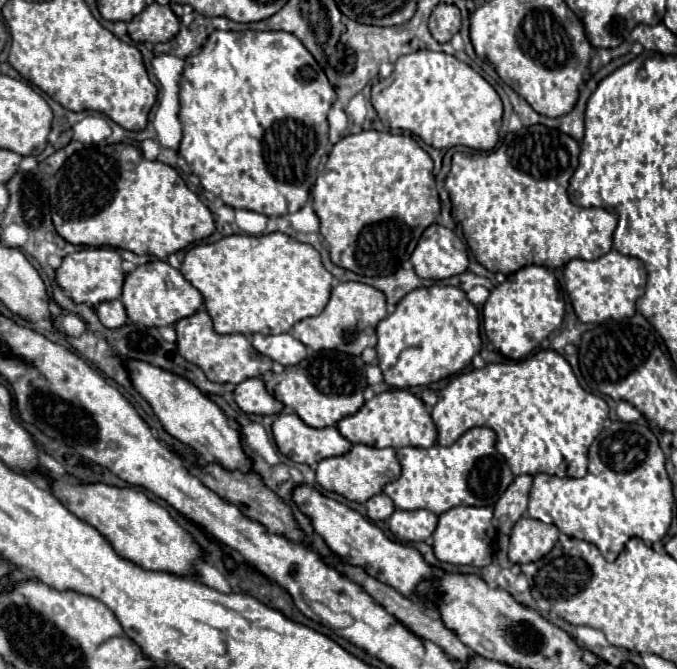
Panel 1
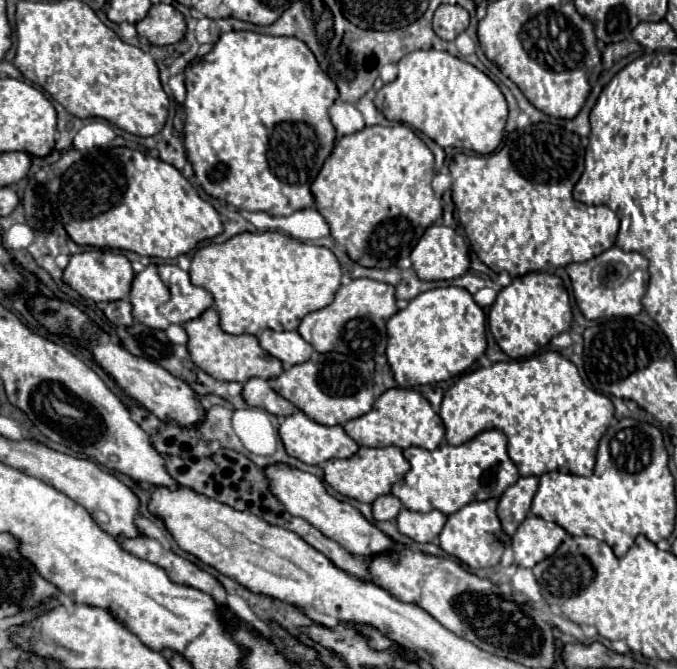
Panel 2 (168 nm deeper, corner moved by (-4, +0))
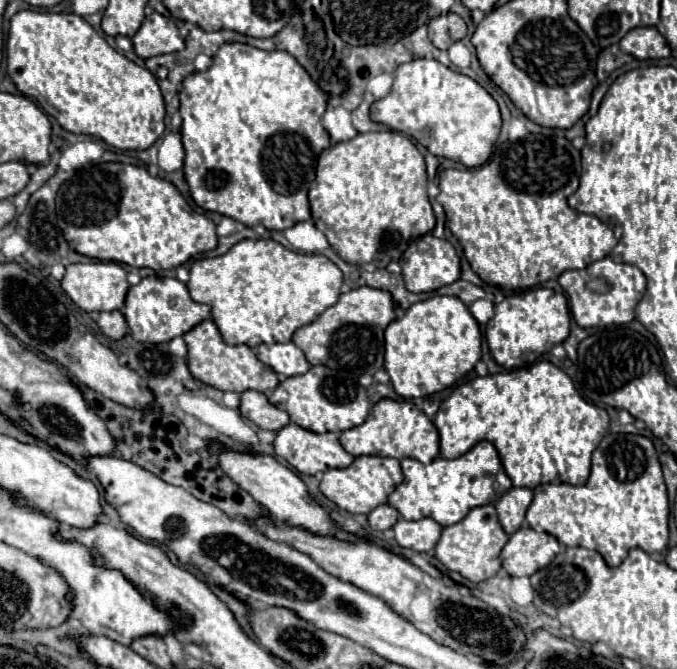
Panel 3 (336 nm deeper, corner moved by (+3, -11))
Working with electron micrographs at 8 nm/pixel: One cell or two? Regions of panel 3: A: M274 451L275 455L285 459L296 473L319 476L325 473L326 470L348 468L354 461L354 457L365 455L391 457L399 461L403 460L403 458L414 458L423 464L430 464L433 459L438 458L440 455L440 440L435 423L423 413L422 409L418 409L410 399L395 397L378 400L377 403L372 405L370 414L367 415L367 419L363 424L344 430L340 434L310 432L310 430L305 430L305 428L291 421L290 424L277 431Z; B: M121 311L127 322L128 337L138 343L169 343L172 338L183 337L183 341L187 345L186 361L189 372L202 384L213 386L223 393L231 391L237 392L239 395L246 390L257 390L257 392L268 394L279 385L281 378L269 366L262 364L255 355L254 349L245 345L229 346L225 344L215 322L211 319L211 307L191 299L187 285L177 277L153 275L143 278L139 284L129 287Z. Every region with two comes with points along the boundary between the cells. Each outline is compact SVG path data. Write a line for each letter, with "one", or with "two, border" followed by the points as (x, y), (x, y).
A: two, border (339, 434), (337, 436), (338, 442), (354, 456)
B: two, border (210, 318), (203, 319), (181, 336)

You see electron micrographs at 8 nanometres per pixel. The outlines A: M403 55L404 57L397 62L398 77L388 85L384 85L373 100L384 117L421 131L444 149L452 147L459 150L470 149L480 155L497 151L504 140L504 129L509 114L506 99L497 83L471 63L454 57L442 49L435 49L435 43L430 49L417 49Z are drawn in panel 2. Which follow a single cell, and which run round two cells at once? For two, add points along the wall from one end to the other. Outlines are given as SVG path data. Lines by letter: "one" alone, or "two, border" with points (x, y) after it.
A: one

